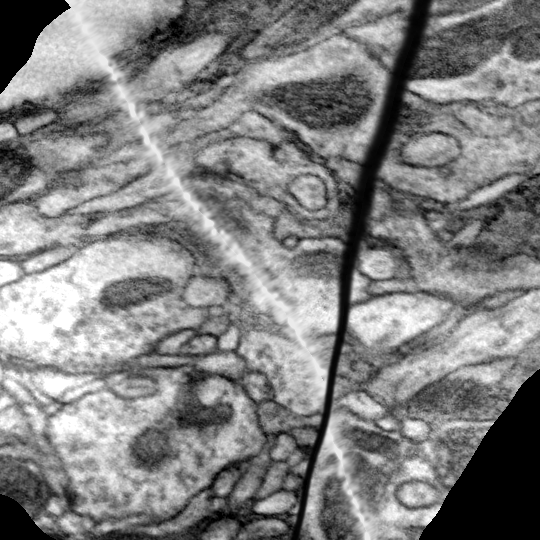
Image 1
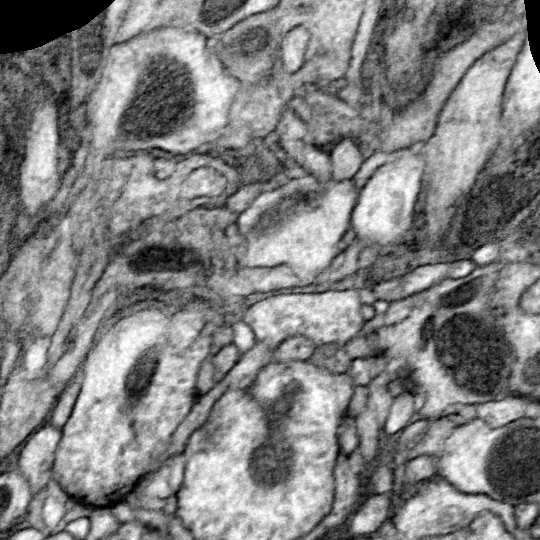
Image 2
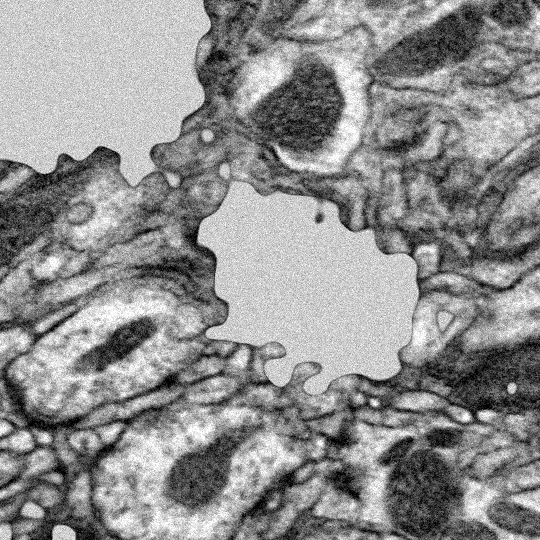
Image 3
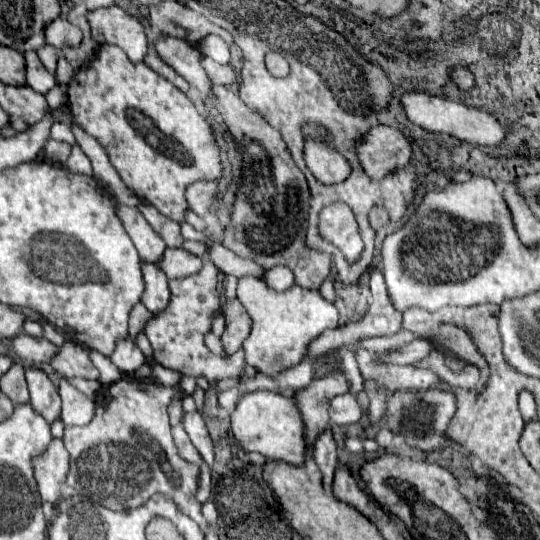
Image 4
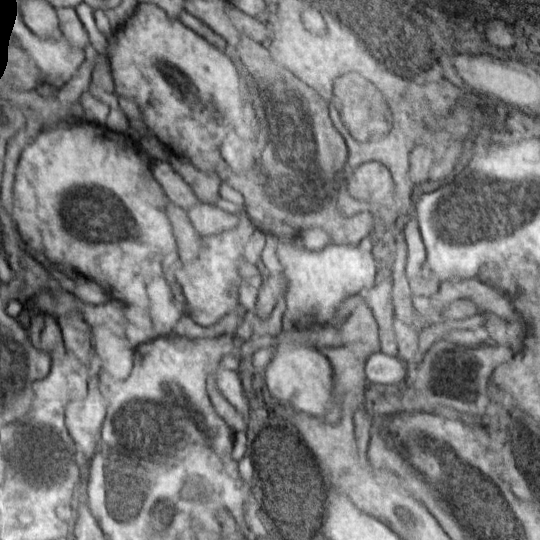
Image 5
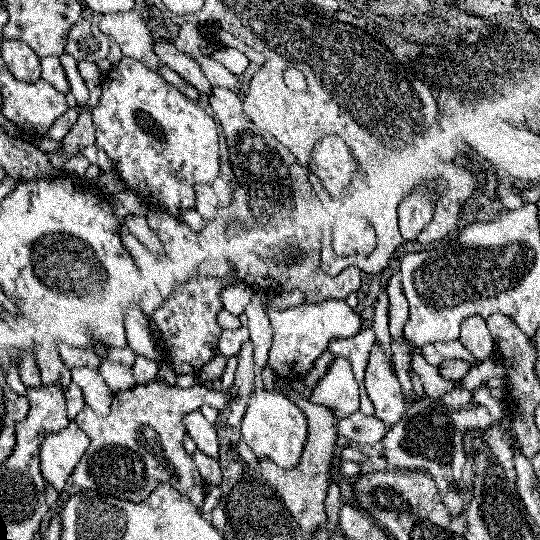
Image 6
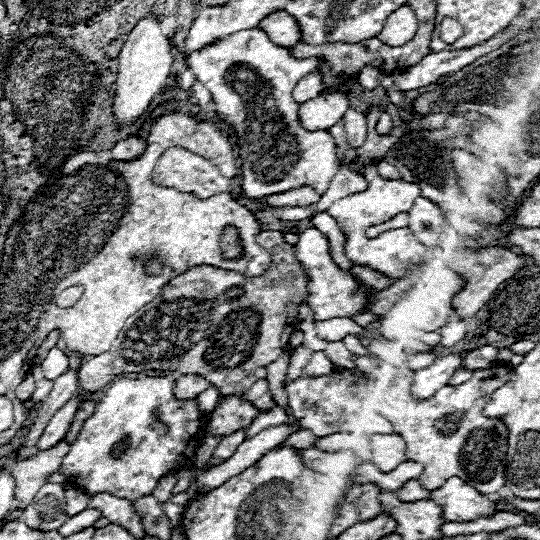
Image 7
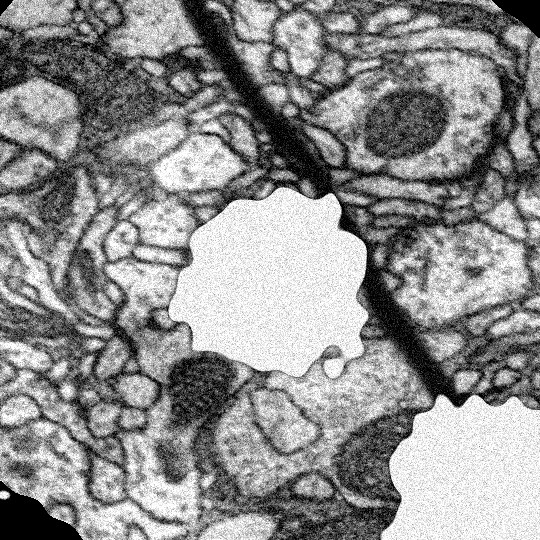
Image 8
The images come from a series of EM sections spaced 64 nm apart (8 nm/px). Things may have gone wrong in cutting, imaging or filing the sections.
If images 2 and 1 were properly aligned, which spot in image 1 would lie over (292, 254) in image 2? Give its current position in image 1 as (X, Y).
(309, 301)

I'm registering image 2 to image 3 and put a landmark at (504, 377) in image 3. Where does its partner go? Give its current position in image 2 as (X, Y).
(476, 213)

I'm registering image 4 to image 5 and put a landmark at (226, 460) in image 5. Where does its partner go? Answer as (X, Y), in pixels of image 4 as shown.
(190, 502)

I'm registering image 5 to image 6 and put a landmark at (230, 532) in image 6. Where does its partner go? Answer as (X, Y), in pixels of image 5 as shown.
(258, 480)

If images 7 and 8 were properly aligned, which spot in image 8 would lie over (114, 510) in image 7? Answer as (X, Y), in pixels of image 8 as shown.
(516, 226)

